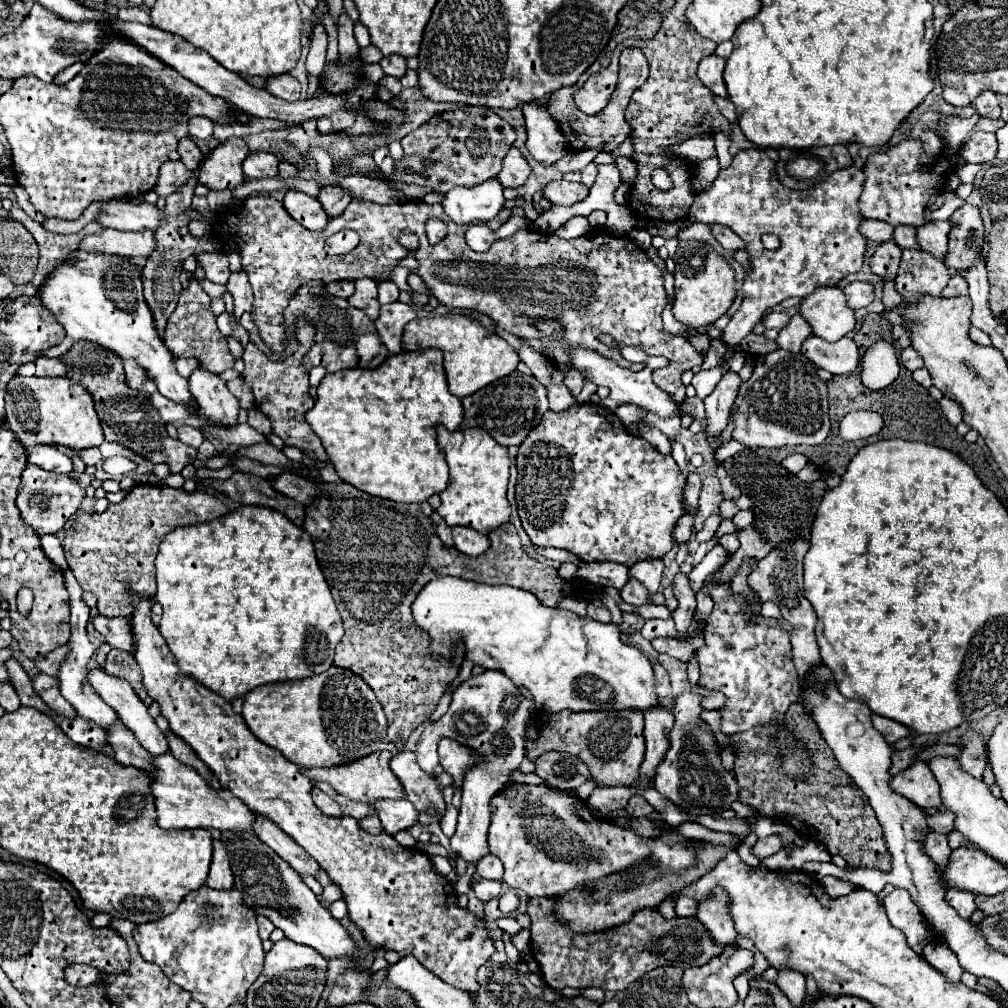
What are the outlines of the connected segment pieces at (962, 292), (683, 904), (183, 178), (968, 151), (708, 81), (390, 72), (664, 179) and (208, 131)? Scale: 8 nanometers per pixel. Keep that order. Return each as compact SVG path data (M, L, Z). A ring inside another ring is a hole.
M959 274L951 276L949 284L943 290L943 297L951 298L956 296L967 296L967 280Z
M681 896L681 900L675 902L675 912L677 912L677 916L695 916L697 904L693 904L693 900Z
M167 160L163 166L161 166L161 170L159 170L159 180L157 180L157 184L155 184L155 192L159 194L159 196L163 196L163 198L167 198L167 196L171 196L177 188L181 188L181 186L185 186L187 184L187 180L189 180L189 176L191 176L191 170L189 168L185 168L185 164L181 162L181 160Z
M975 132L969 142L965 142L965 146L961 148L961 158L965 162L973 162L973 164L989 164L991 160L995 160L997 154L997 140L995 134L989 132Z
M711 54L711 56L707 56L707 58L701 60L697 74L699 74L701 82L713 94L725 98L727 96L727 86L725 86L725 80L723 80L723 68L725 68L725 60L719 58L719 56L715 56L715 54Z
M397 54L385 56L379 64L381 64L381 68L383 68L383 72L385 72L387 76L395 76L395 78L401 78L401 76L405 74L405 70L407 70L405 58L403 58L403 56L397 56Z
M655 168L655 170L653 170L653 174L651 174L651 178L653 178L654 186L661 188L661 190L667 190L667 188L671 186L669 172L667 172L665 168Z
M193 118L189 122L189 136L199 138L199 140L207 140L213 134L213 122L209 122L207 118Z

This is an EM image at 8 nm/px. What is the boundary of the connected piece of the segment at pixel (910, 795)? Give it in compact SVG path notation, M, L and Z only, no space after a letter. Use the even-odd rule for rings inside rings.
M911 764L907 770L892 777L891 790L905 796L921 808L941 808L941 788L929 764Z

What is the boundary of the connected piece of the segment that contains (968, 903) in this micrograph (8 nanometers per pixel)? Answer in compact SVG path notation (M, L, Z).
M947 892L947 894L945 894L945 900L947 900L947 904L953 906L955 912L957 912L961 918L965 918L965 920L969 920L971 914L977 910L975 894L971 894L971 892Z

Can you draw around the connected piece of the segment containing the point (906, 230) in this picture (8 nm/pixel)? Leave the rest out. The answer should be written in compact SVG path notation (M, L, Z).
M895 226L893 240L897 240L897 244L899 244L901 248L917 248L915 228L911 228L911 226Z

